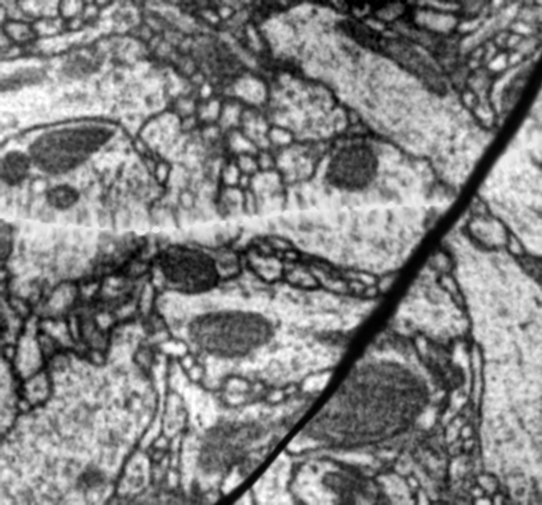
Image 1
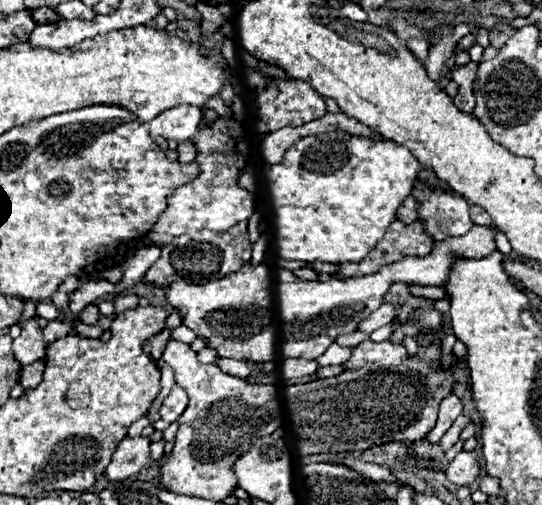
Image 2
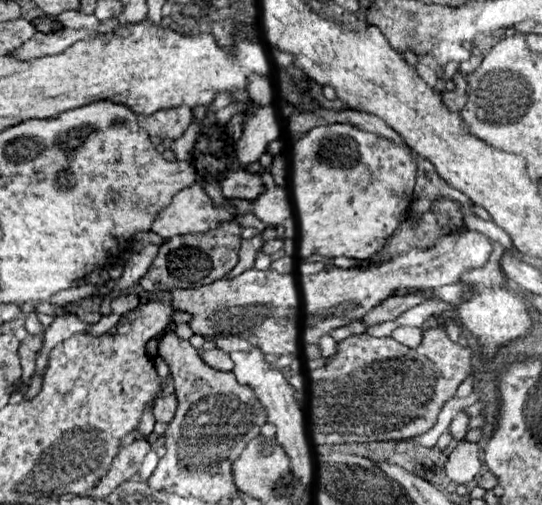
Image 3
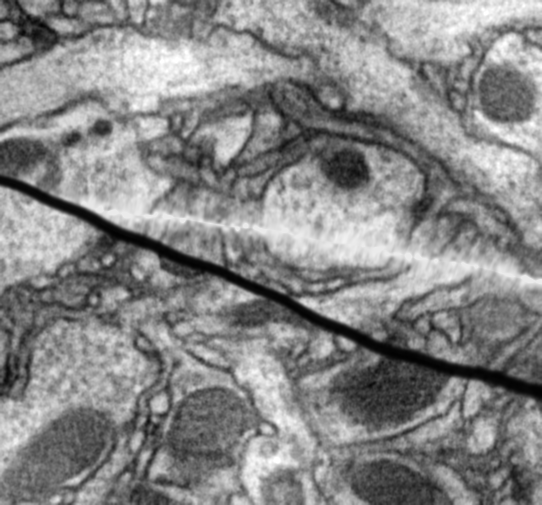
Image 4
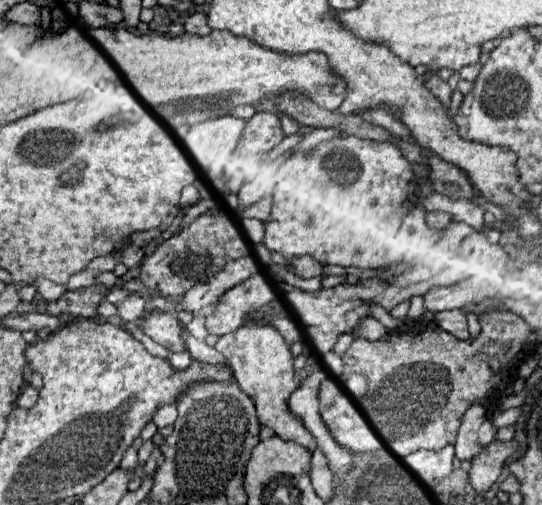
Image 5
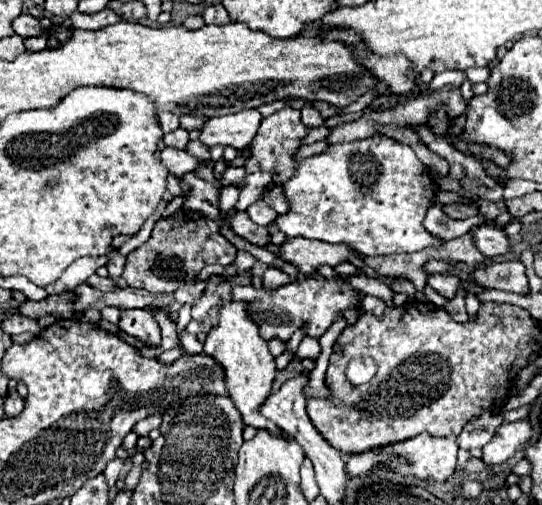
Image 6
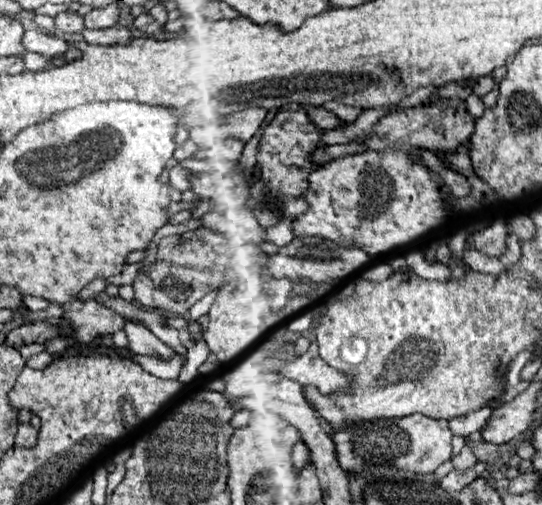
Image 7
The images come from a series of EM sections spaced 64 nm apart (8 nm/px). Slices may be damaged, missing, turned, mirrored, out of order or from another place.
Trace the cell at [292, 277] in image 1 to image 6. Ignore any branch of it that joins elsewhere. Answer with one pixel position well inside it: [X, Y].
[273, 279]

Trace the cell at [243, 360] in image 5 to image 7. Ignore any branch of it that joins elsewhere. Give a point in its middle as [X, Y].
[240, 332]

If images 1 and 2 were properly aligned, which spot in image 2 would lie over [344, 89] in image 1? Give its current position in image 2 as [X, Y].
[323, 81]

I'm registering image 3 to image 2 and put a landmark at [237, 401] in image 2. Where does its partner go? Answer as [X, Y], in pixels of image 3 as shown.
[229, 400]

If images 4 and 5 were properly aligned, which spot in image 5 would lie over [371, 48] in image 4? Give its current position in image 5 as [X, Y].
[374, 50]

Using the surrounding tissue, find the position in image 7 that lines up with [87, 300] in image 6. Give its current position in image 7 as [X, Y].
[98, 324]

